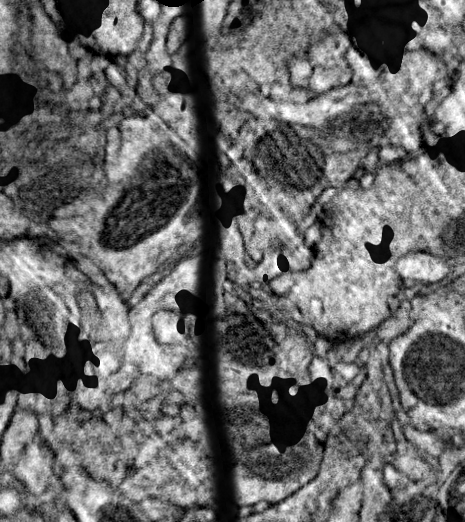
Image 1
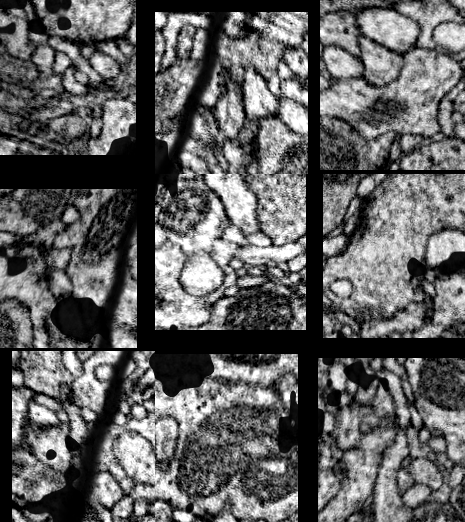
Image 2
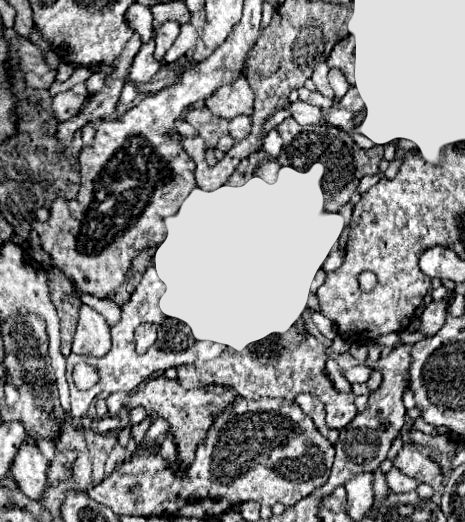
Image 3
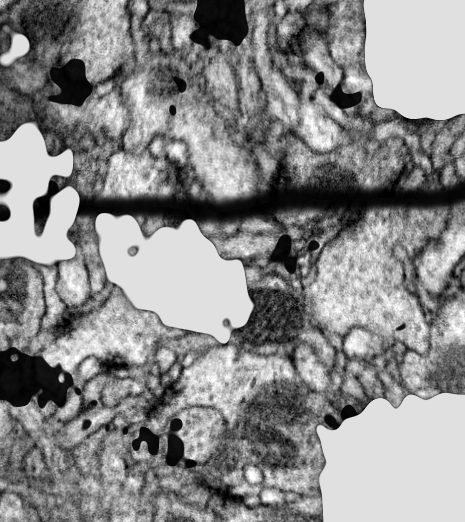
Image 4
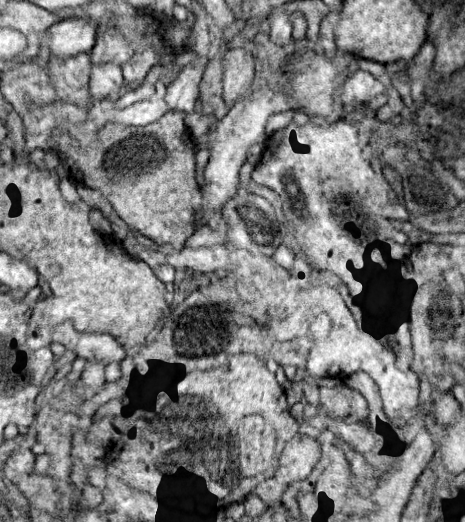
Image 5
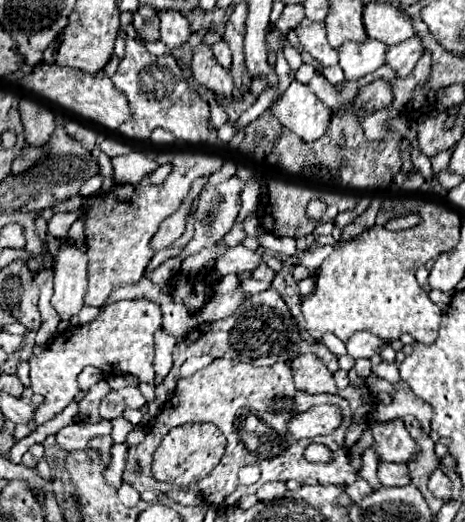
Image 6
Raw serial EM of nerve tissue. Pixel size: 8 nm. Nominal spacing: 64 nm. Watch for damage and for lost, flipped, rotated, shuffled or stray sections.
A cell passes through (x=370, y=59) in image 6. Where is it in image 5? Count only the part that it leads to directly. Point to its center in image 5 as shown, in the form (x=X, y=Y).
(x=105, y=78)

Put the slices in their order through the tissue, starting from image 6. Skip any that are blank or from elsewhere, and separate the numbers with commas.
6, 4, 5, 2, 1, 3

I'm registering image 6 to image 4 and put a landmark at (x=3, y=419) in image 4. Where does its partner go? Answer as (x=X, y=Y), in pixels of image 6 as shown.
(x=2, y=423)

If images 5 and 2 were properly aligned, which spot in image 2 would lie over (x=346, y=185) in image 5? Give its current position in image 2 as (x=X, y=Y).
(x=122, y=194)

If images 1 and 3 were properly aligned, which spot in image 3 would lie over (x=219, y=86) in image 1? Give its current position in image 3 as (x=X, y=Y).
(x=257, y=86)

